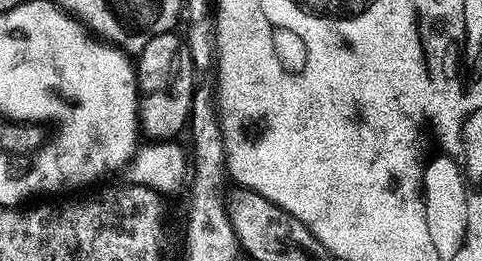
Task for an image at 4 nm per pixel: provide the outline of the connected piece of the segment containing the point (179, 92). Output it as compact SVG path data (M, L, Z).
M174 31L152 37L136 55L138 119L140 131L150 141L170 141L187 130L196 86L196 72L185 38Z

